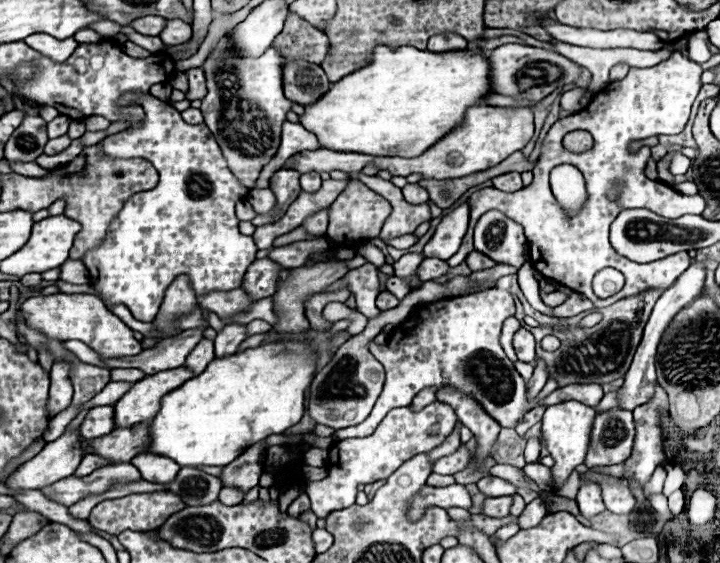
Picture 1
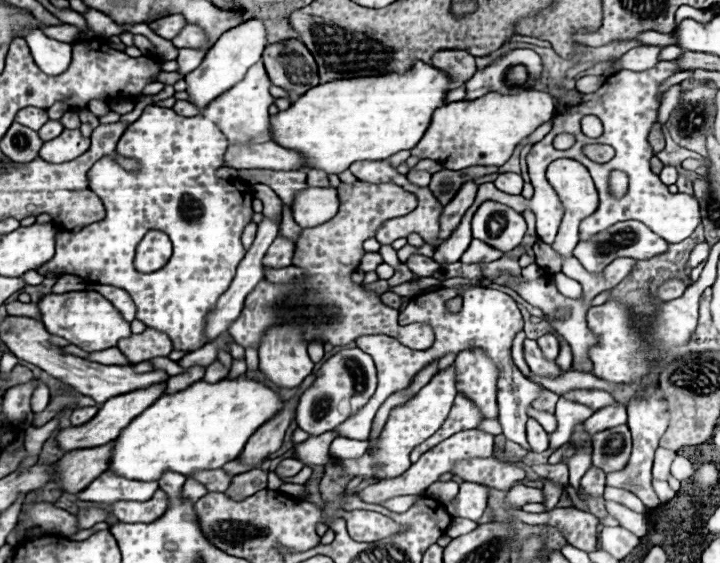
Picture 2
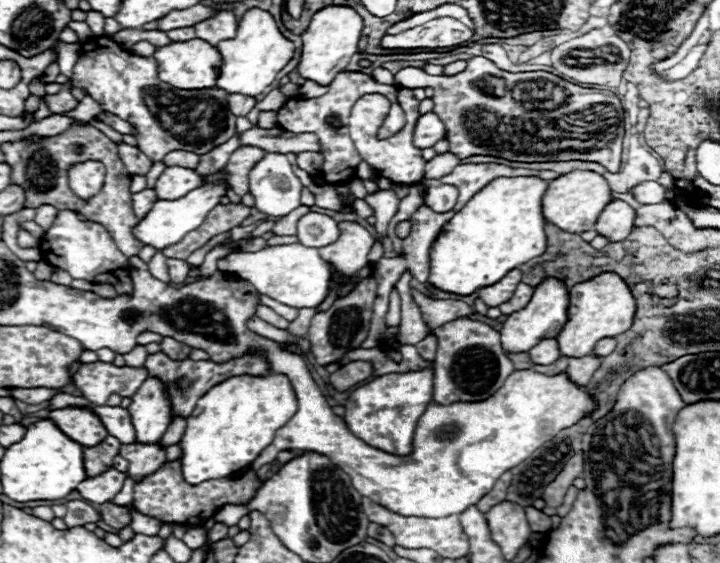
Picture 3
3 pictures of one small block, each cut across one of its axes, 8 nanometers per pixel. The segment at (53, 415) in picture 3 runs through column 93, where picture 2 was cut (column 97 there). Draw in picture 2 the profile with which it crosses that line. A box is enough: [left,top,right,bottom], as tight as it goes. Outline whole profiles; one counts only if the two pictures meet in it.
[56,384,166,452]

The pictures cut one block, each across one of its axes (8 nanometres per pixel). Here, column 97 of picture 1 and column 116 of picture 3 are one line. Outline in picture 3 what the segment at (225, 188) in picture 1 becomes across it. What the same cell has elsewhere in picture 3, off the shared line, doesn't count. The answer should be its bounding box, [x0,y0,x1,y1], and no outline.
[40,210,132,294]

